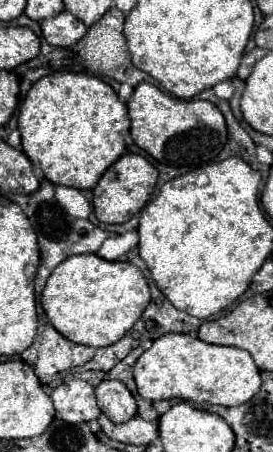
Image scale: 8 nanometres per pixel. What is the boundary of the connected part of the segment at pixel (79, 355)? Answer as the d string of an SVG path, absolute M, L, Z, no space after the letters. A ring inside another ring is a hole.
M46 325L40 333L40 353L34 367L38 375L54 375L88 363L94 353L94 347L74 343L62 337L62 333L58 333L52 325Z

